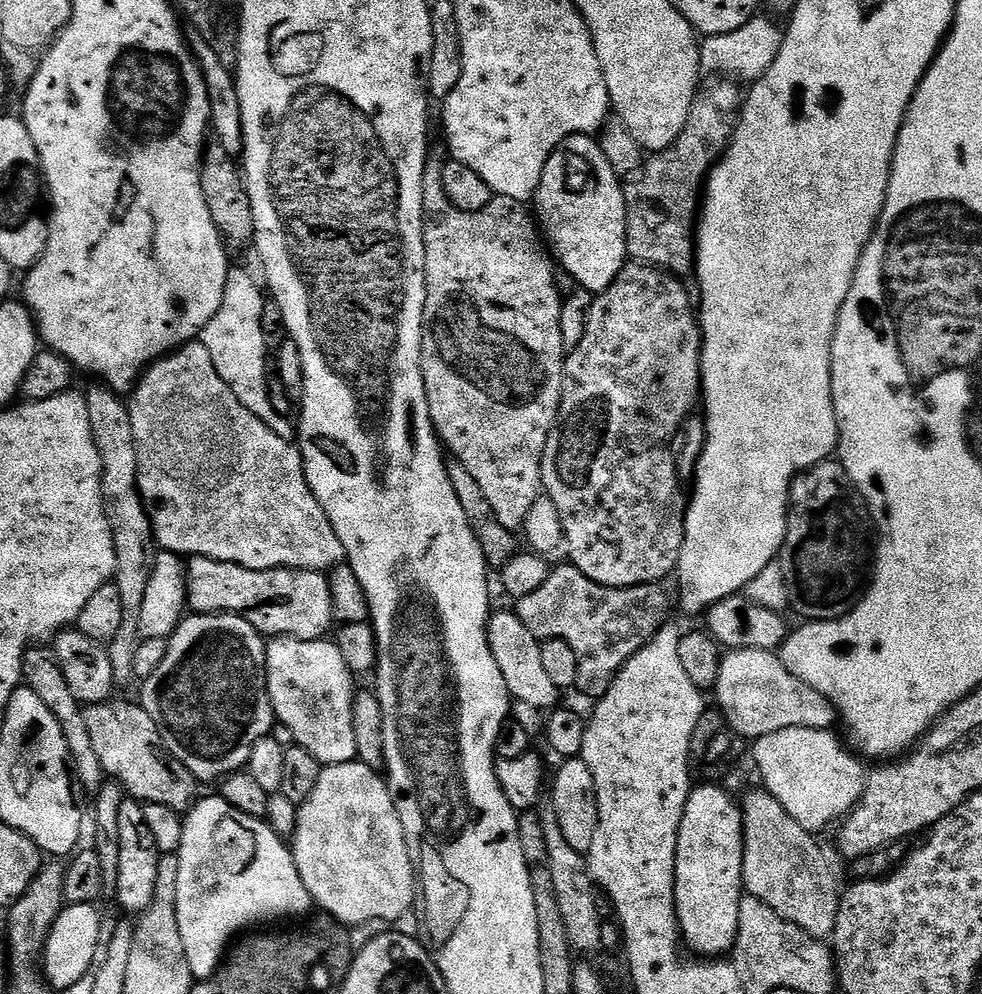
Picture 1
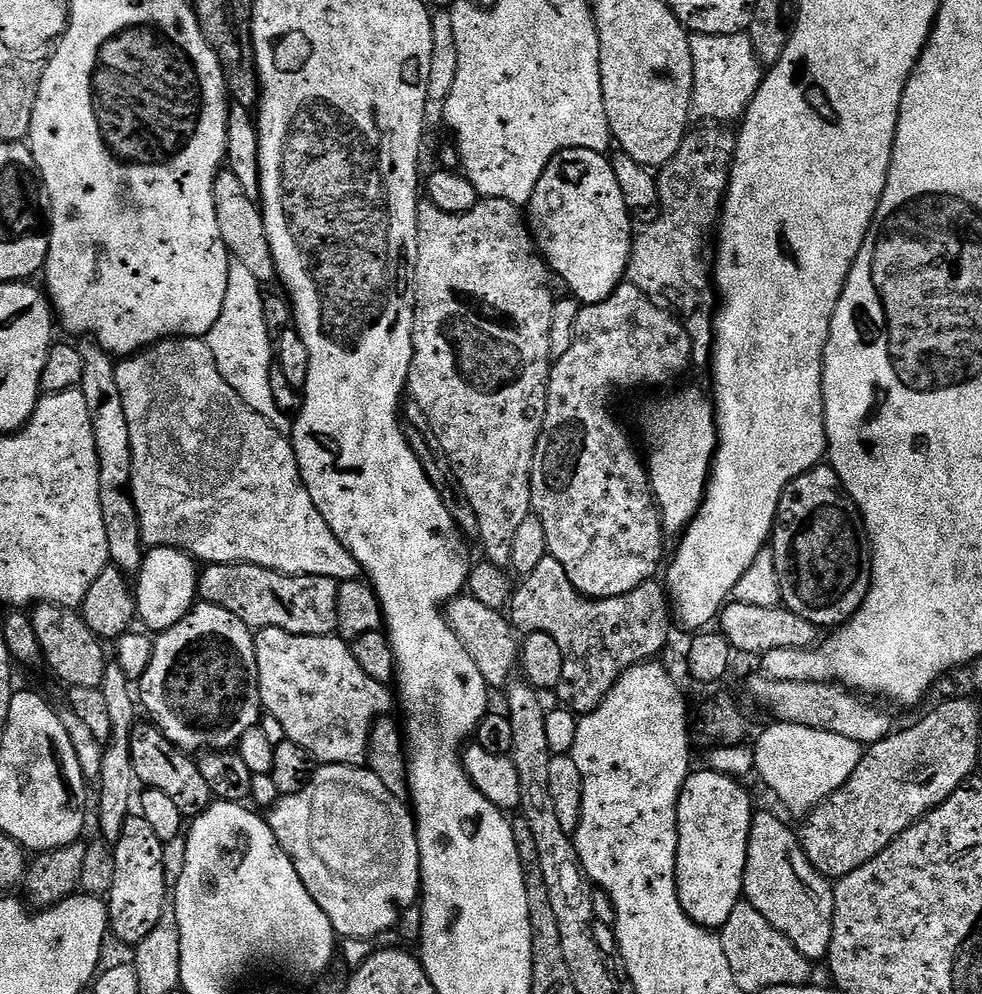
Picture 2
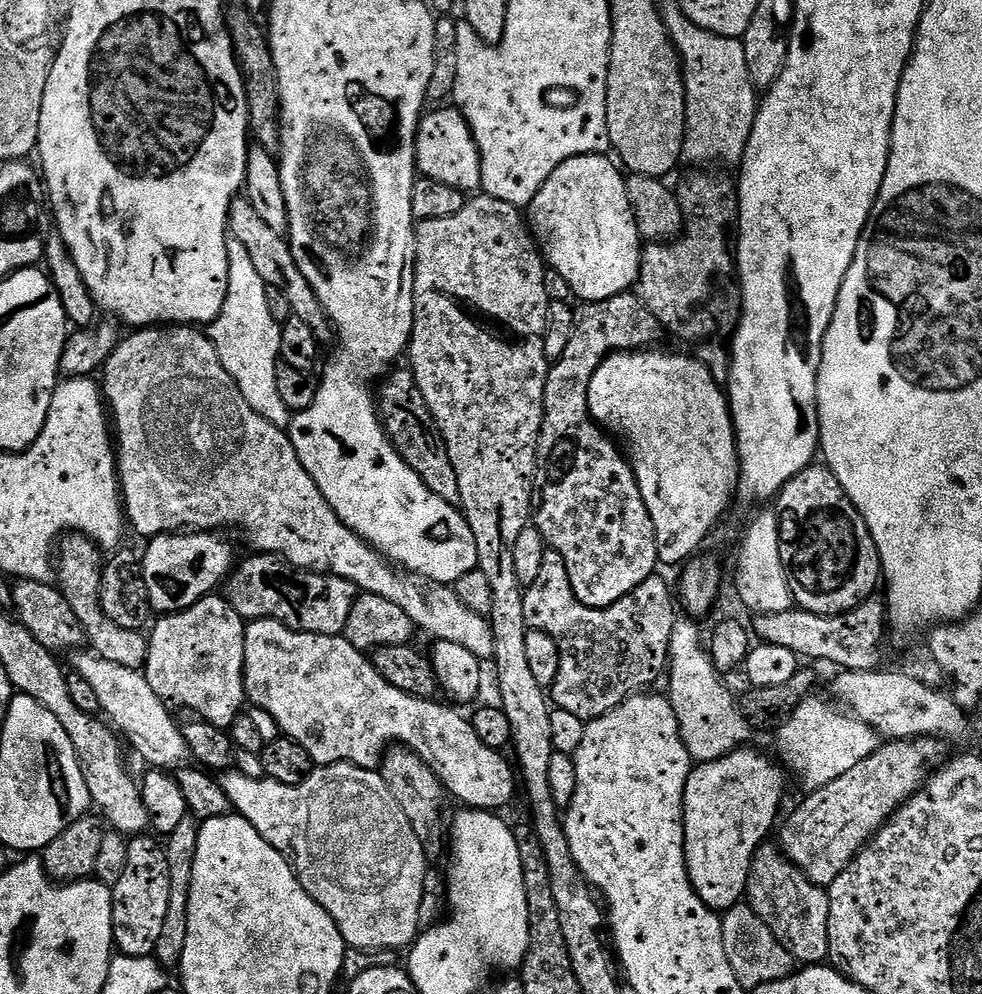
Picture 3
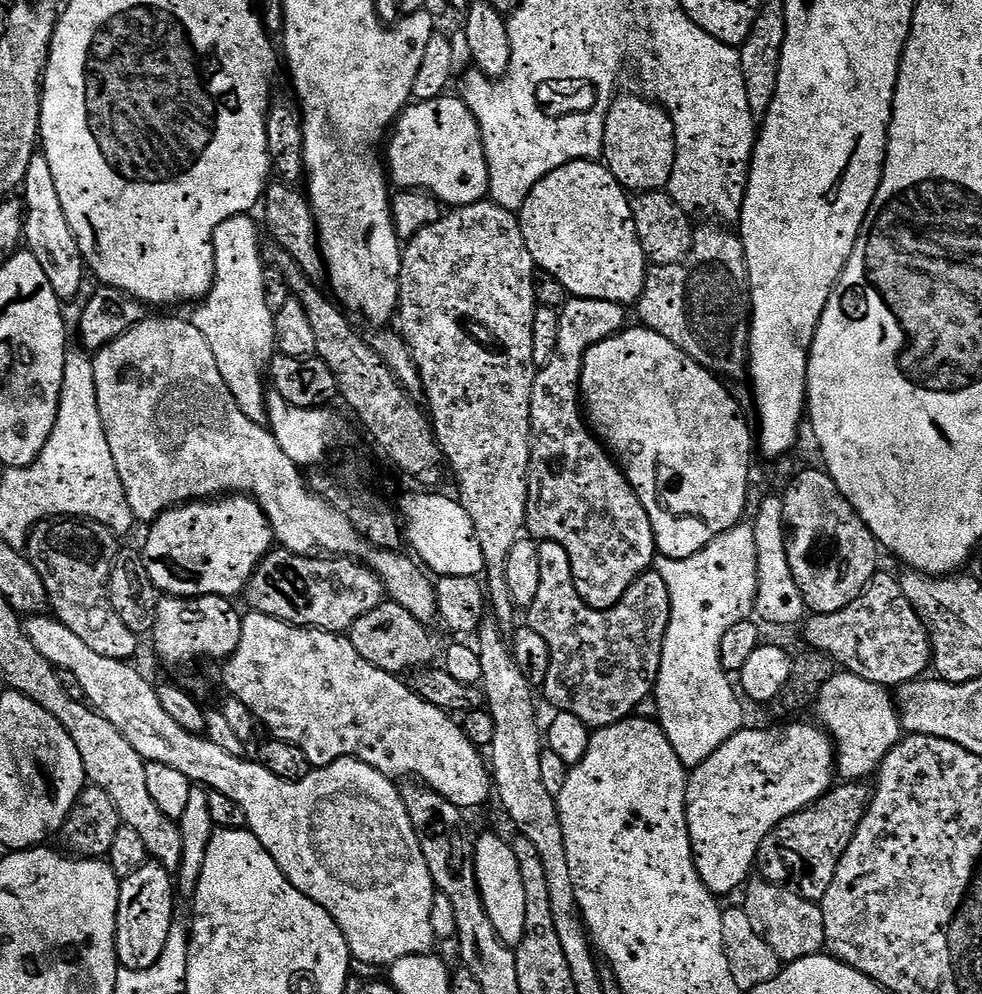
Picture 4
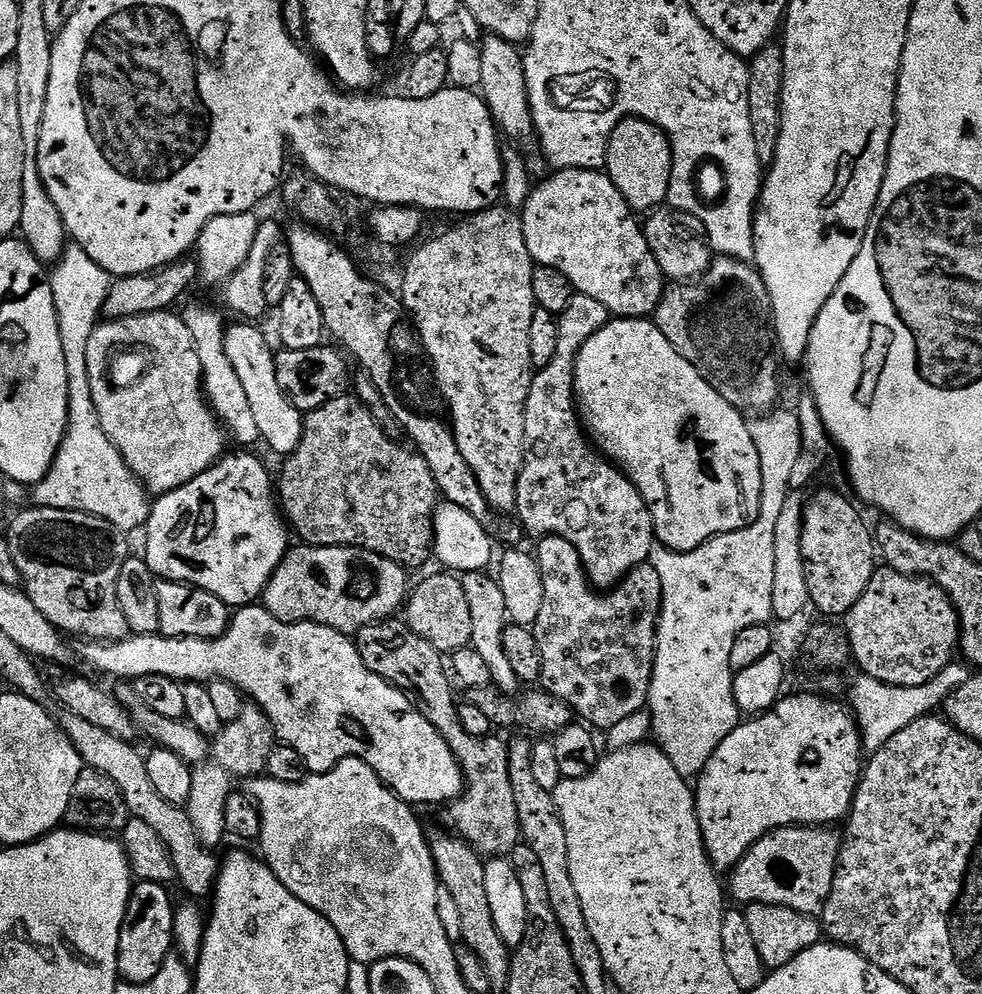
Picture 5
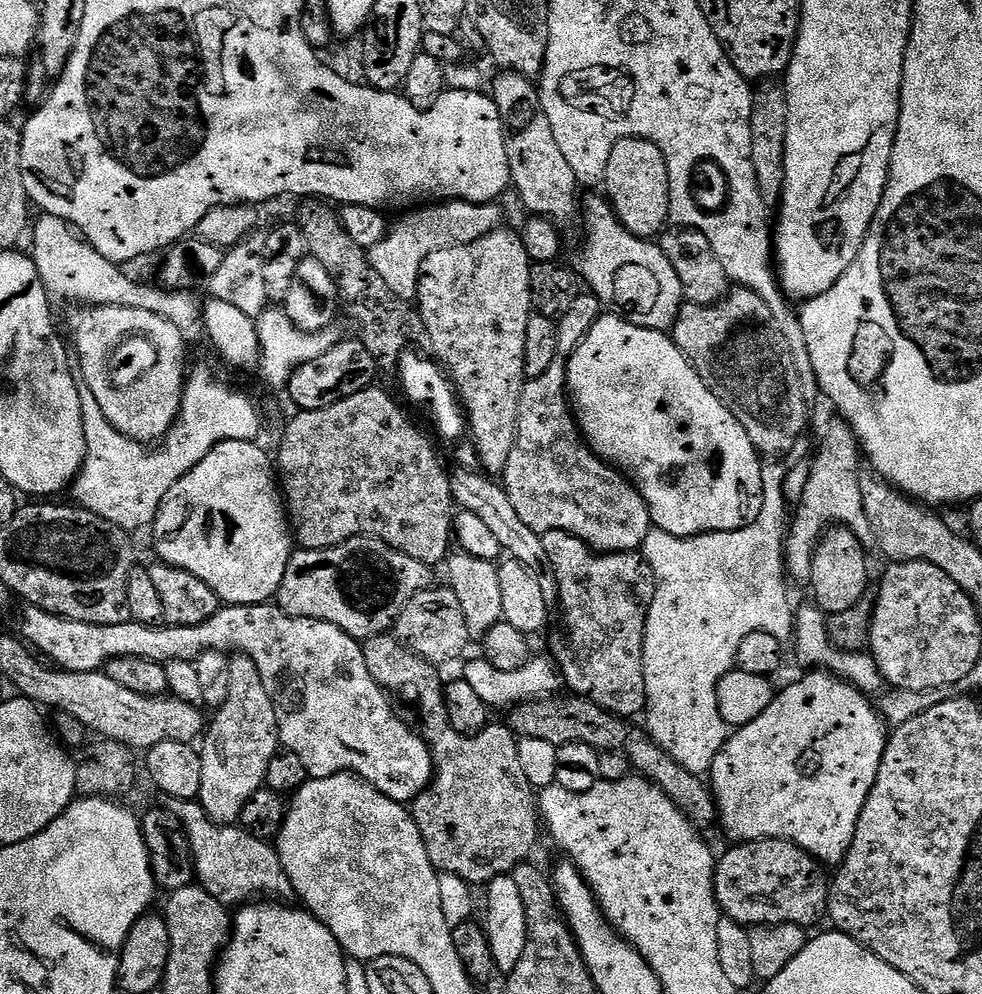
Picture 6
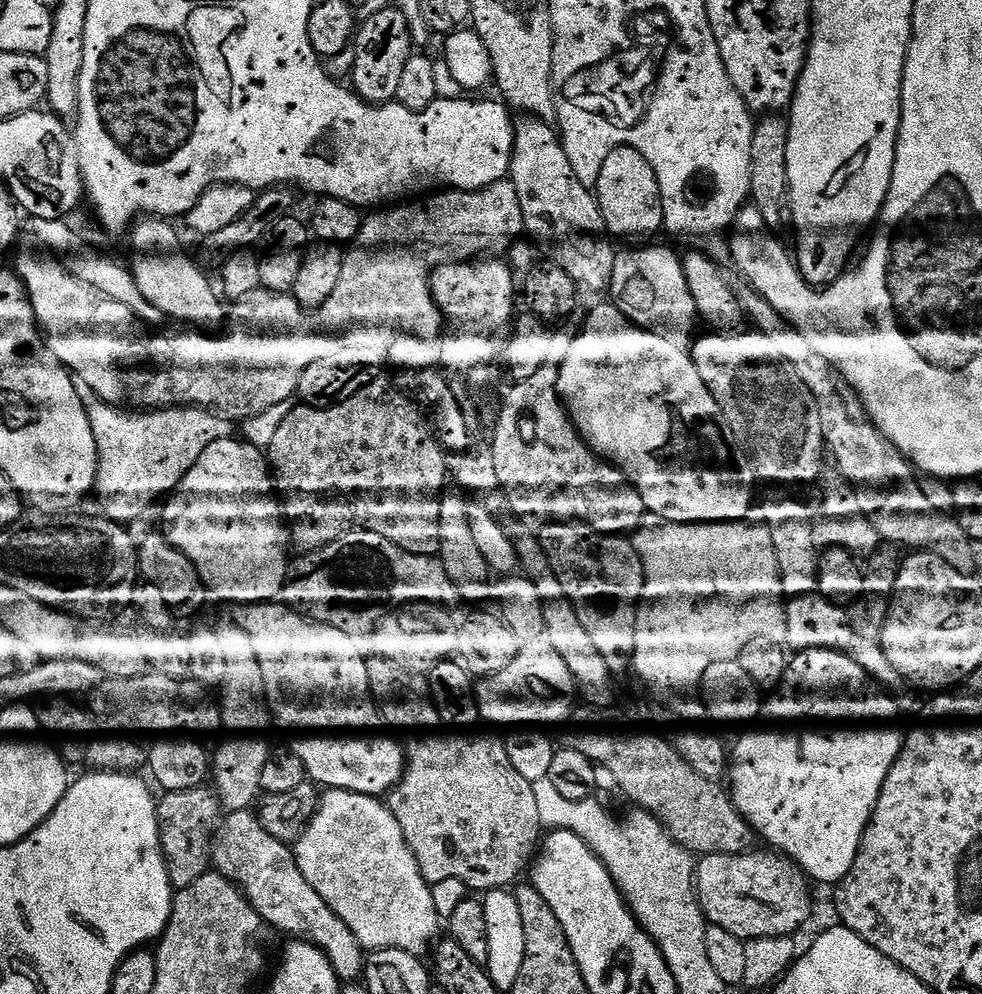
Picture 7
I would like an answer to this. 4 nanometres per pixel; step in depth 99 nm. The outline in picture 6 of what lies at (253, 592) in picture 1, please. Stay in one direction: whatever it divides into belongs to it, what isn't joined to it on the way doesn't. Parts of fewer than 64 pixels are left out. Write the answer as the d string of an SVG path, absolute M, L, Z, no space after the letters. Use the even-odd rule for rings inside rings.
M355 536L333 548L293 551L292 557L288 559L286 574L282 574L278 607L287 616L321 620L338 626L346 634L363 642L372 636L385 635L395 625L406 602L410 602L416 592L433 587L432 572L429 565L394 550L389 544L373 540L371 536Z

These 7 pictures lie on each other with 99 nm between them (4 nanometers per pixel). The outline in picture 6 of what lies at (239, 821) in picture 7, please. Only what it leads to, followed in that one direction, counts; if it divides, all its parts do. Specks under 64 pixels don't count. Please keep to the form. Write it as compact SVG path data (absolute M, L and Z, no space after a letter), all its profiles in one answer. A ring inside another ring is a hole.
M165 799L162 807L180 821L184 835L188 837L195 883L218 898L218 902L226 906L243 906L257 898L275 898L280 902L293 899L290 878L286 878L286 870L282 870L282 862L269 841L254 838L254 834L239 826L216 824L196 800Z

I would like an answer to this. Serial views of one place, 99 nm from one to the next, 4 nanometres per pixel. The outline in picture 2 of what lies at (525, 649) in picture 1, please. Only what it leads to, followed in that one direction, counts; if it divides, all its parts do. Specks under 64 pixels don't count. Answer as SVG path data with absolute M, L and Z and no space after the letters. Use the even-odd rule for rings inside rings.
M461 594L456 599L449 600L446 605L446 615L448 617L448 625L458 634L462 646L466 646L468 659L475 662L478 670L482 670L482 678L487 682L489 689L507 689L514 679L512 671L515 668L517 671L518 668L518 636L510 623L509 617L503 611L496 611L484 606L478 598L471 594Z

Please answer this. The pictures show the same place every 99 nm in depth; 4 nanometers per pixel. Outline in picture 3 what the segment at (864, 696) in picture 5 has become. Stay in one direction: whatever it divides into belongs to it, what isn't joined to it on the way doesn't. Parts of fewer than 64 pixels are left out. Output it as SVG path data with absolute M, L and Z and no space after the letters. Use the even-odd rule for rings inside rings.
M814 694L807 696L775 733L779 763L804 783L805 793L817 792L822 786L834 782L834 778L842 778L842 774L858 766L862 758L870 758L882 743L881 737L866 726L866 722L857 720L827 699L817 698Z

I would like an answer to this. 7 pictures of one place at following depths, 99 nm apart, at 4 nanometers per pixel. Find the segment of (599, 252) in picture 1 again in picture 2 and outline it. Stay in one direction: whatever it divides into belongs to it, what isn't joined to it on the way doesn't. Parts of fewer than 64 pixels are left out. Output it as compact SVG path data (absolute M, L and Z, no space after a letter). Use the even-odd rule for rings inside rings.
M563 148L546 166L542 178L538 178L538 186L534 186L534 194L526 206L528 227L544 263L562 278L562 282L566 282L569 293L581 305L597 304L610 298L610 294L614 294L616 287L625 279L634 235L628 215L630 209L624 201L622 186L618 186L618 178L614 178L611 159L603 152L585 148Z

